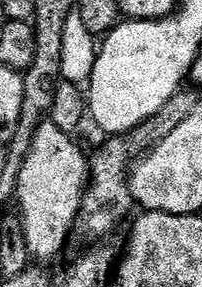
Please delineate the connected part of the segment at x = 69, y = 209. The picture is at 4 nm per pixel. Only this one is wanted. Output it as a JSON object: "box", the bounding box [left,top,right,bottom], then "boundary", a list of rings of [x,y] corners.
{"box":[17,120,90,259],"boundary":[[[44,120],[32,136],[32,144],[20,168],[17,213],[22,219],[24,240],[35,259],[50,258],[76,222],[78,205],[90,181],[88,154],[74,143],[71,135],[60,132],[56,124]]]}

